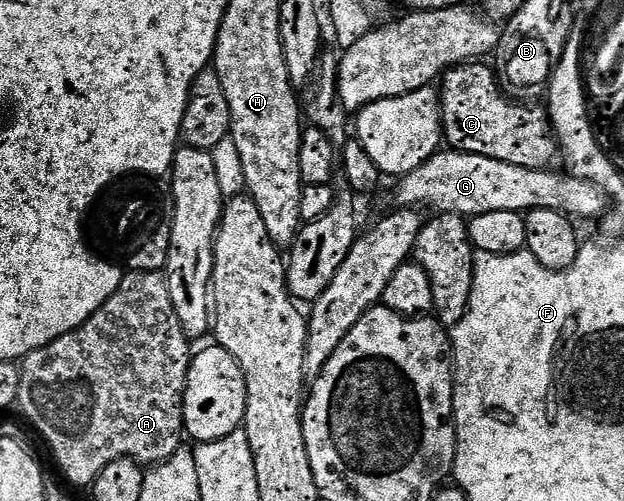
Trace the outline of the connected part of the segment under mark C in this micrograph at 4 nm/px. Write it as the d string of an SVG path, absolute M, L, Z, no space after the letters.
M474 60L469 64L453 66L441 75L440 105L445 145L462 154L504 160L504 164L516 164L516 168L545 170L553 167L560 147L545 105L538 104L529 110L525 101L507 96L497 73L489 65L482 65L486 64Z

